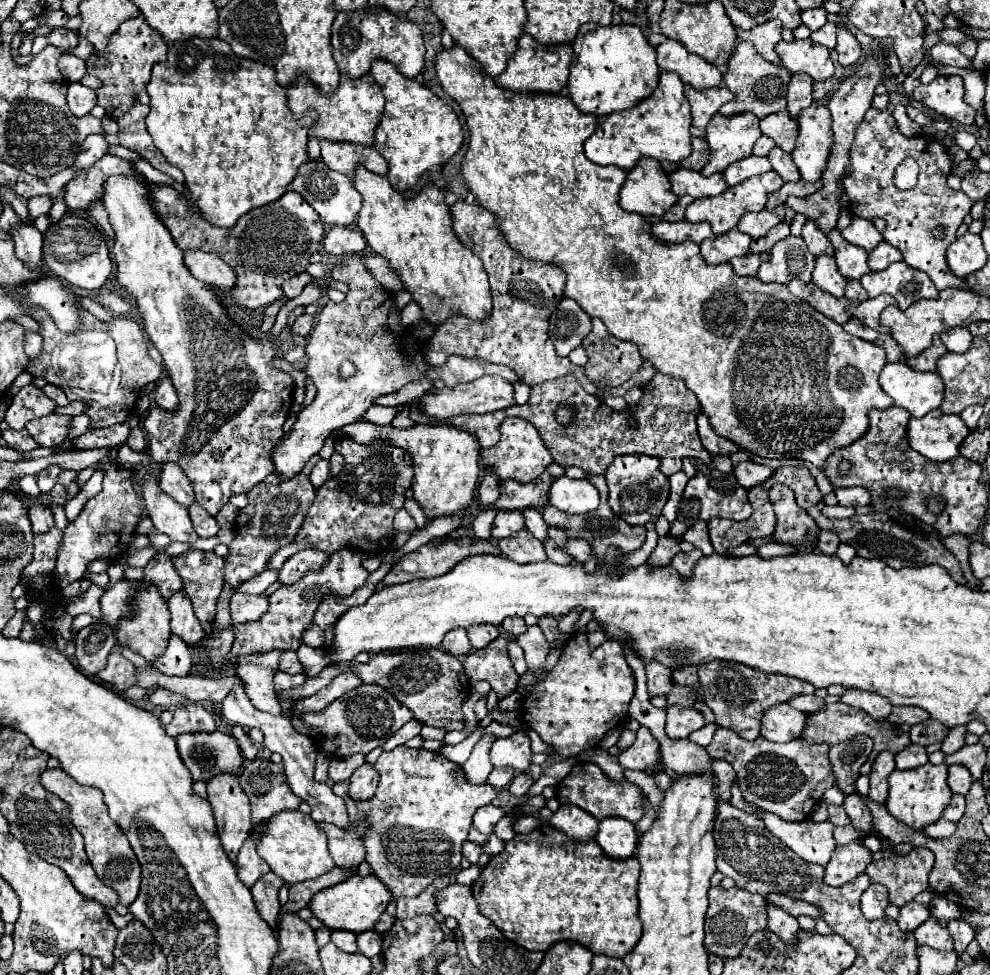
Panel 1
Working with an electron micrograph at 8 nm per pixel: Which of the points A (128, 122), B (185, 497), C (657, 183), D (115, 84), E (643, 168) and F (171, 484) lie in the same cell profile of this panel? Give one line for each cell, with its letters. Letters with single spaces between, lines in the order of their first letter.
A
B F
C E
D

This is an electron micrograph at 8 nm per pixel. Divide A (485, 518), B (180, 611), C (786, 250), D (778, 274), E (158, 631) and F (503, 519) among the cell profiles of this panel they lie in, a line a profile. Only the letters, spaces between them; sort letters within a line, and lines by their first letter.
A
B
C D
E
F

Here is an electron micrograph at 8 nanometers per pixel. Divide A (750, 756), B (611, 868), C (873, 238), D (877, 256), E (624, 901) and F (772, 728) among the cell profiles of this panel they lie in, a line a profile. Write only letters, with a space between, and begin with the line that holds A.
A
B E
C
D
F

